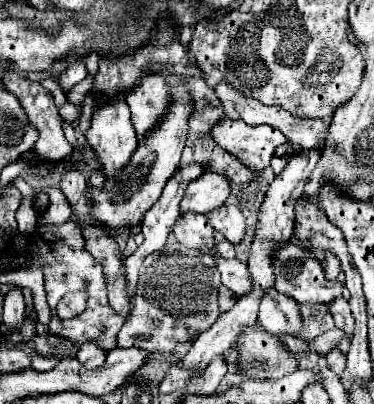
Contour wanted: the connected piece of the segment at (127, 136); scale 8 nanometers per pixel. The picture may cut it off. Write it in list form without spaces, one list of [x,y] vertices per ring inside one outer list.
[[[122,93],[114,101],[108,101],[108,103],[100,105],[98,109],[94,109],[92,129],[86,133],[86,141],[94,149],[94,153],[100,157],[106,179],[116,179],[122,173],[122,167],[126,167],[126,163],[130,163],[130,155],[134,155],[134,151],[138,147],[138,137],[136,137],[136,131],[130,121],[130,109],[126,107]]]

